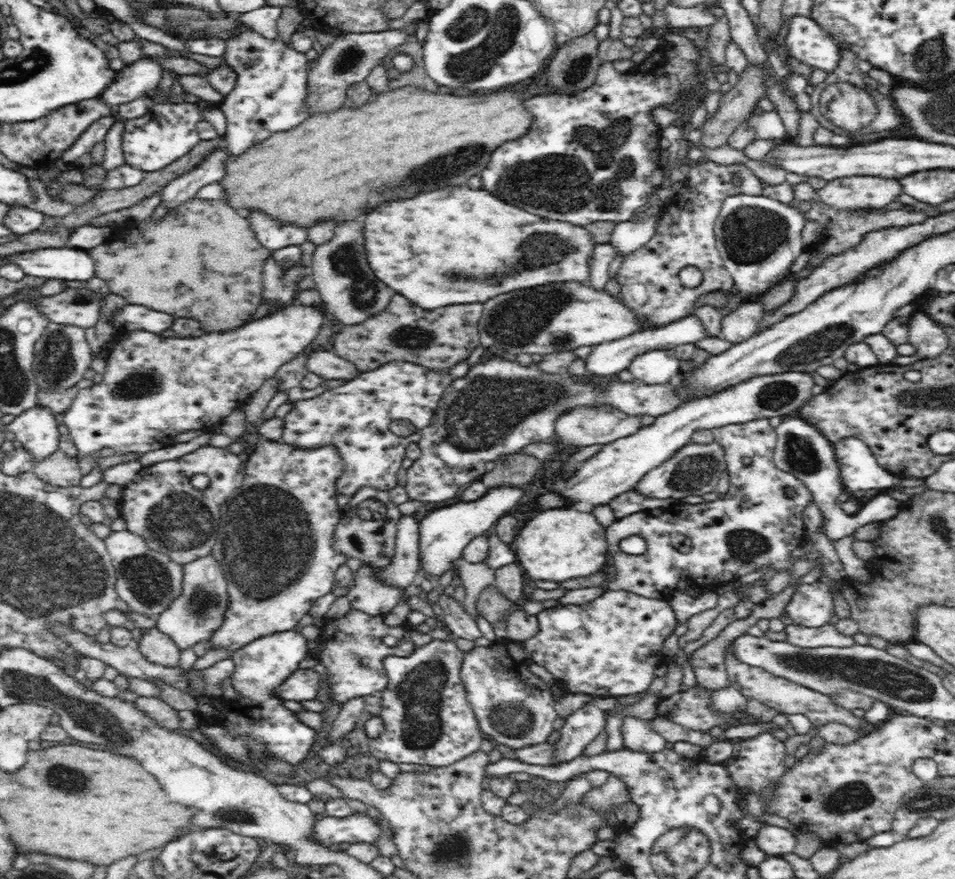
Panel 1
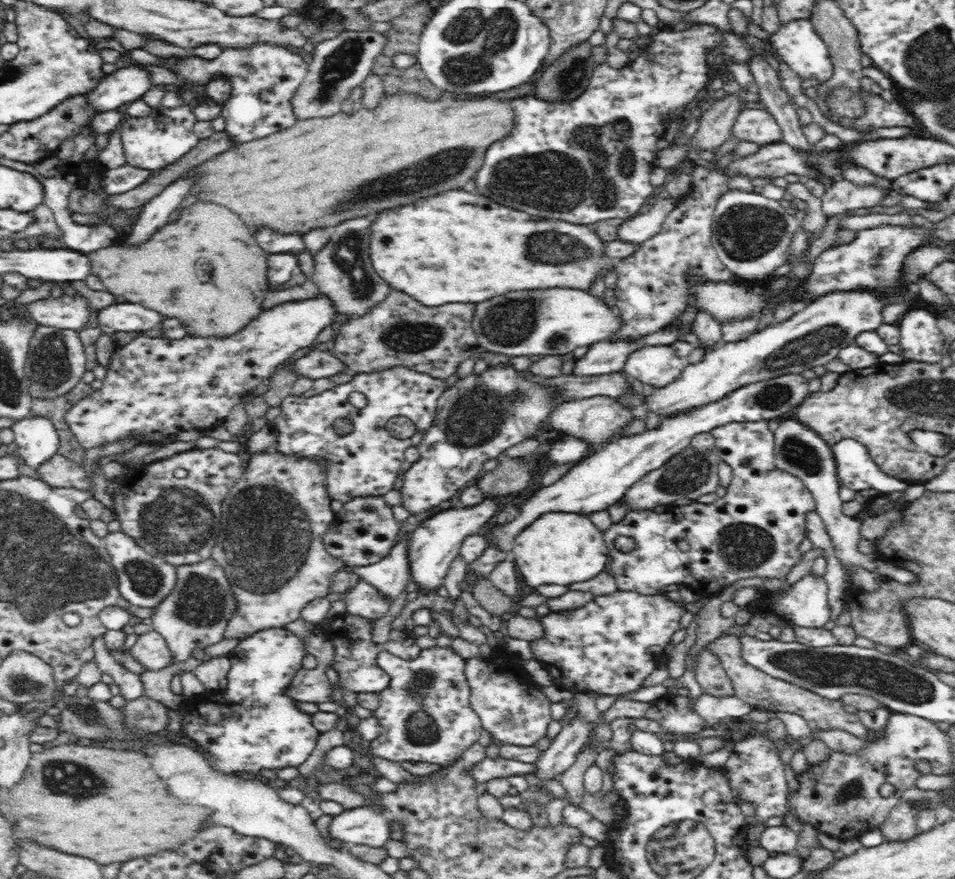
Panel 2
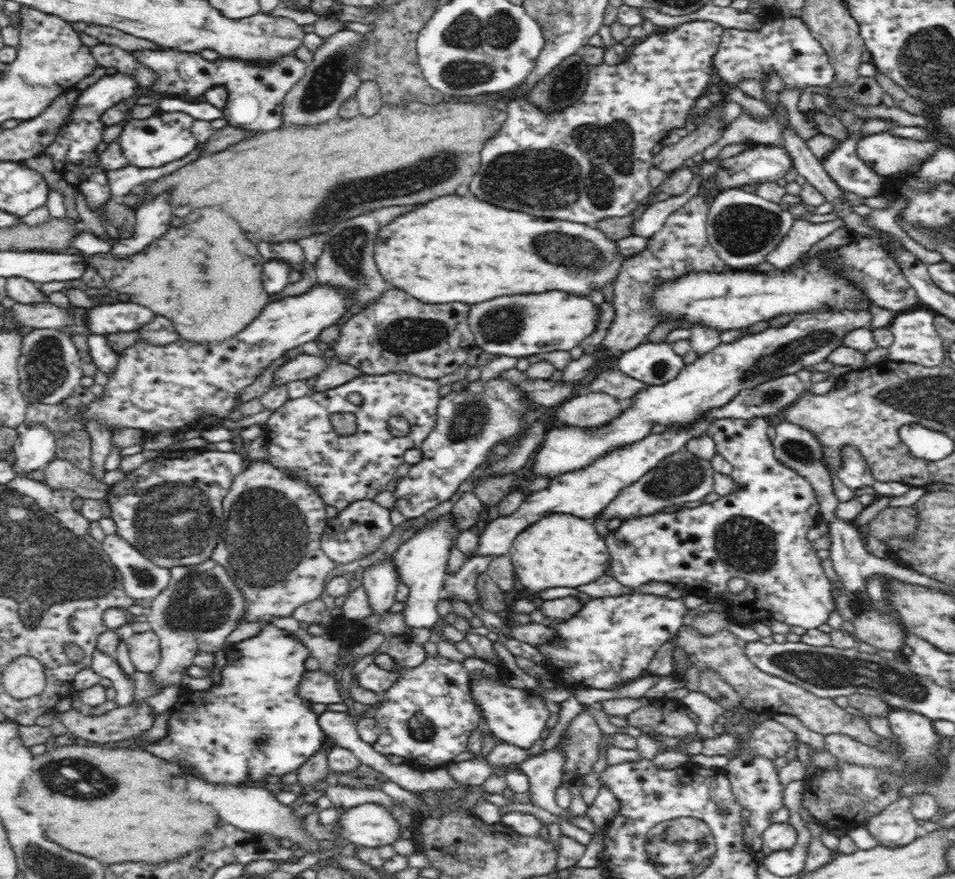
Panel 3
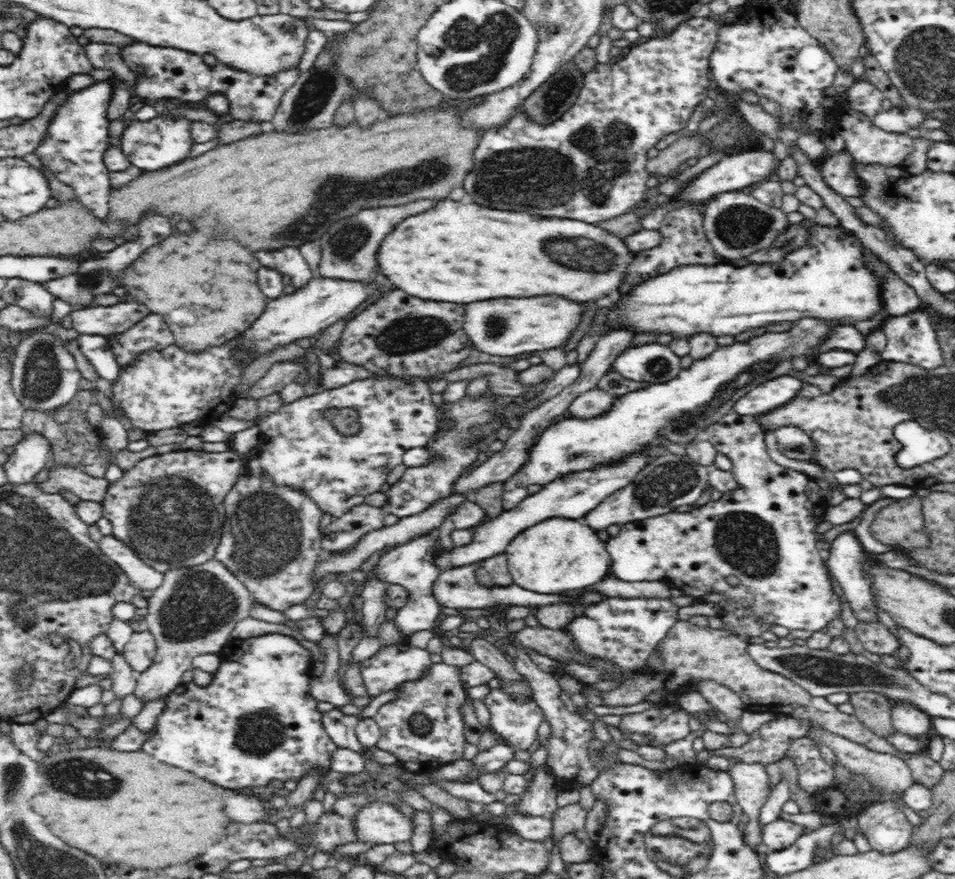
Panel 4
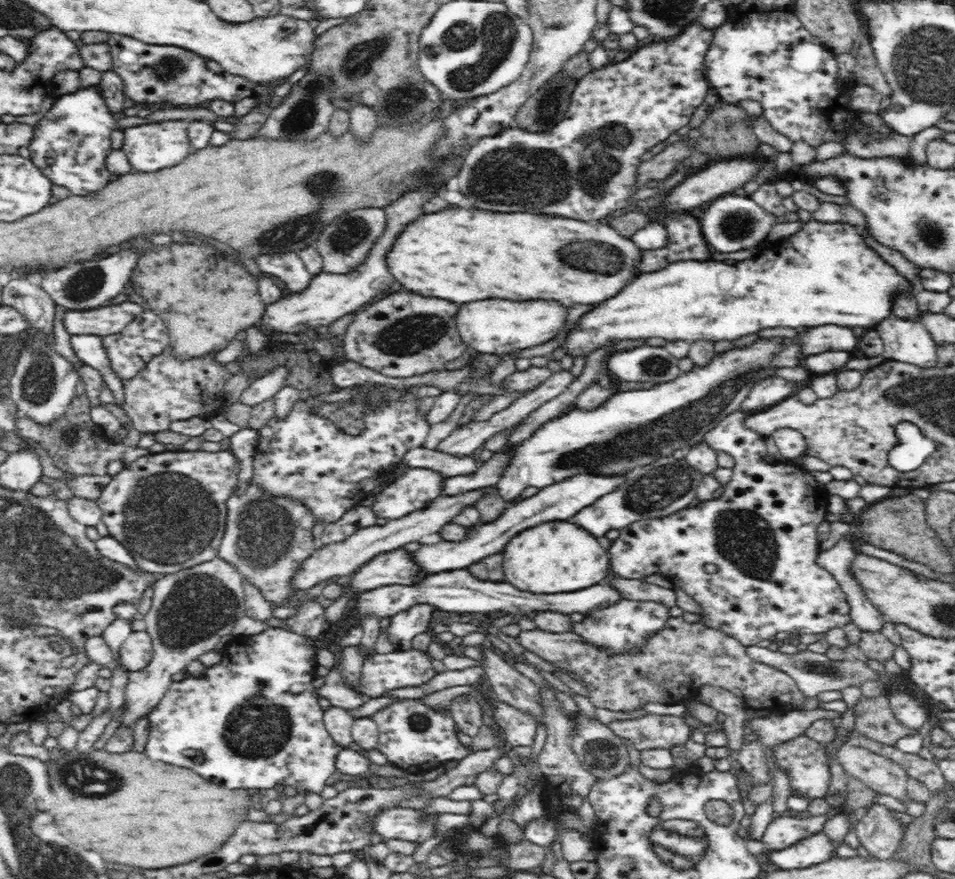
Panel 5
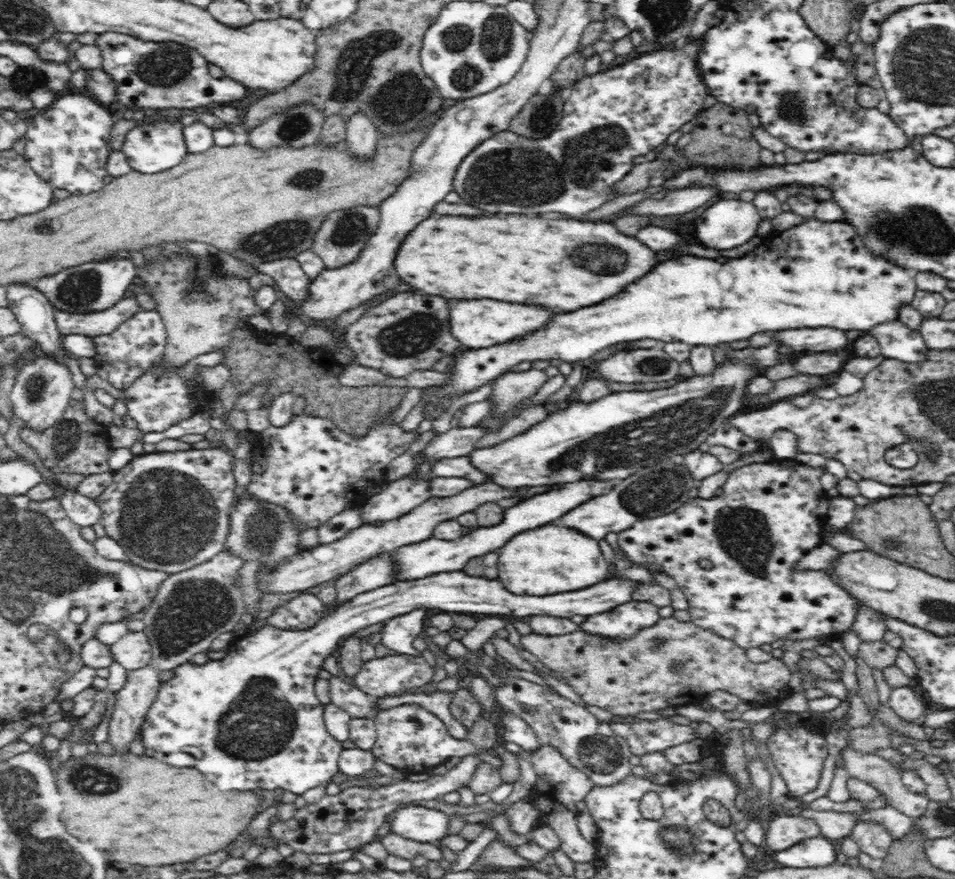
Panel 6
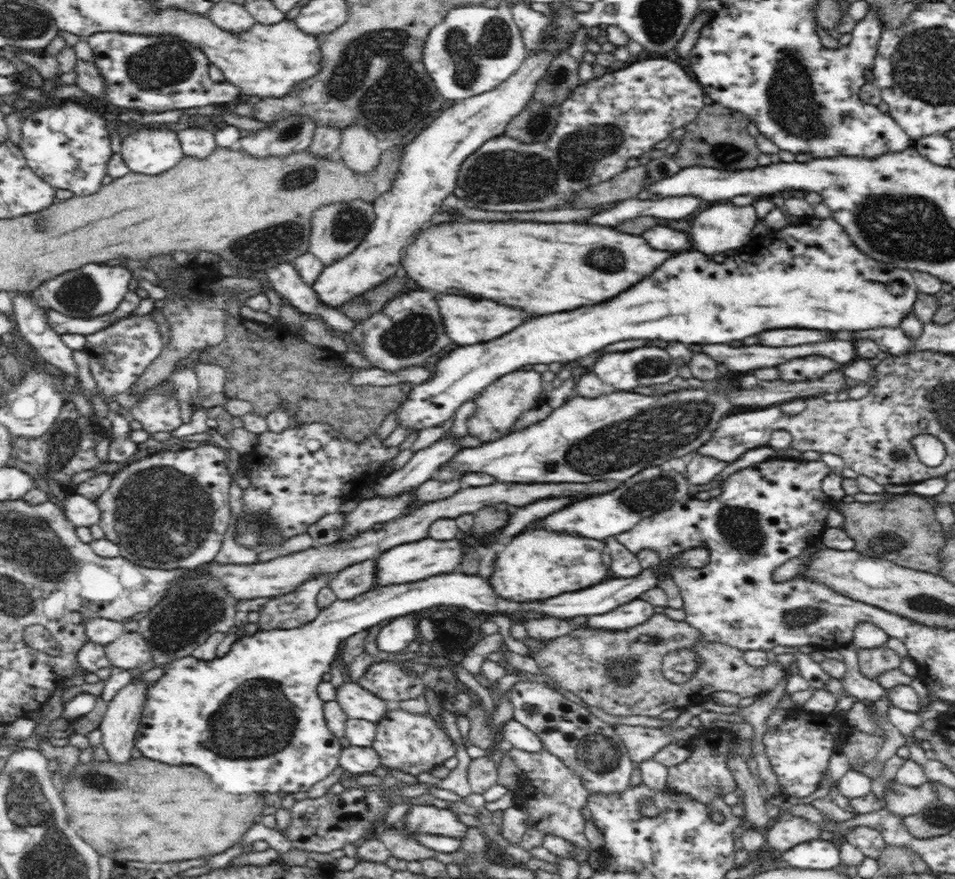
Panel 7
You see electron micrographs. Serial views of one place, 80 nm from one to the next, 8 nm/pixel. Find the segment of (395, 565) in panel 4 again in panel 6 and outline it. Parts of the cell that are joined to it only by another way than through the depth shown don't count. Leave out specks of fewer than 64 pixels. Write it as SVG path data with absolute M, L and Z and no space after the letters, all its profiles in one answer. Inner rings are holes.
M389 555L371 558L335 580L334 588L337 592L335 603L348 602L356 595L396 581L394 579L394 565L392 565ZM414 609L405 615L387 620L381 629L381 644L400 654L422 654L412 644L422 630L426 609Z

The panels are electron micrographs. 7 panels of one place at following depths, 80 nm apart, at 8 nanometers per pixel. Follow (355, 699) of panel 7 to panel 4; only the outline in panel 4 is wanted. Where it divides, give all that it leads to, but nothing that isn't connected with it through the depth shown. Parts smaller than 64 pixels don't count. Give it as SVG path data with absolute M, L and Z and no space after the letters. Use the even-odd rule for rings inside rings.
M332 634L326 635L318 644L324 648L326 653L325 668L323 675L313 676L309 693L317 702L330 702L336 708L352 705L353 698L346 693L346 688L342 683L340 671L342 666L336 637Z

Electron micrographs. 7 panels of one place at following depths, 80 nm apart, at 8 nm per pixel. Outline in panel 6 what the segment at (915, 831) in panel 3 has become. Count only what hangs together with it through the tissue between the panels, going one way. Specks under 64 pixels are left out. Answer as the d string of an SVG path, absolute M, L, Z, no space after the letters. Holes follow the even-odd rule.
M872 821L856 823L849 837L857 843L861 853L870 856L876 862L887 856L893 842L884 826Z

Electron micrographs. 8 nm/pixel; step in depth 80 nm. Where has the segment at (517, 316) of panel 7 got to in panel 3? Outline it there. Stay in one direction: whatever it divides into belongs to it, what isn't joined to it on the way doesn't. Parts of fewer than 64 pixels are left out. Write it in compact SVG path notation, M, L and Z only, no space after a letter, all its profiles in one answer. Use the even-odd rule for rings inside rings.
M552 290L544 294L500 296L490 302L472 304L467 321L476 346L484 352L526 358L554 350L569 351L578 346L580 340L594 332L598 322L598 308L588 298Z

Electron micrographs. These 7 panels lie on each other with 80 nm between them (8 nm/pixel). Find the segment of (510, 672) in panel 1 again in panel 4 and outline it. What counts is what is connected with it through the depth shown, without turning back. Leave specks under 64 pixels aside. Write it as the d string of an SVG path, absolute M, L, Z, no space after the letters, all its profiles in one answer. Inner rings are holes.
M490 690L490 694L484 698L484 704L488 707L488 726L499 736L499 738L507 745L514 749L528 749L537 740L537 732L540 724L545 720L543 711L536 704L535 700L528 702L516 702L515 698L511 698L511 694L504 693L504 690Z

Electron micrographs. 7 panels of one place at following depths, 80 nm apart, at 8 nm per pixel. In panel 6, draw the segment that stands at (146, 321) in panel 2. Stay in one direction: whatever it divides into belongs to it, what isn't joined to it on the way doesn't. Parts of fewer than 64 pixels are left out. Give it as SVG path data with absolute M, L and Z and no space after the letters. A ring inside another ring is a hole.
M124 298L110 310L92 314L68 314L57 311L54 322L61 335L82 334L96 337L112 333L141 310L143 309L136 302L136 298Z

